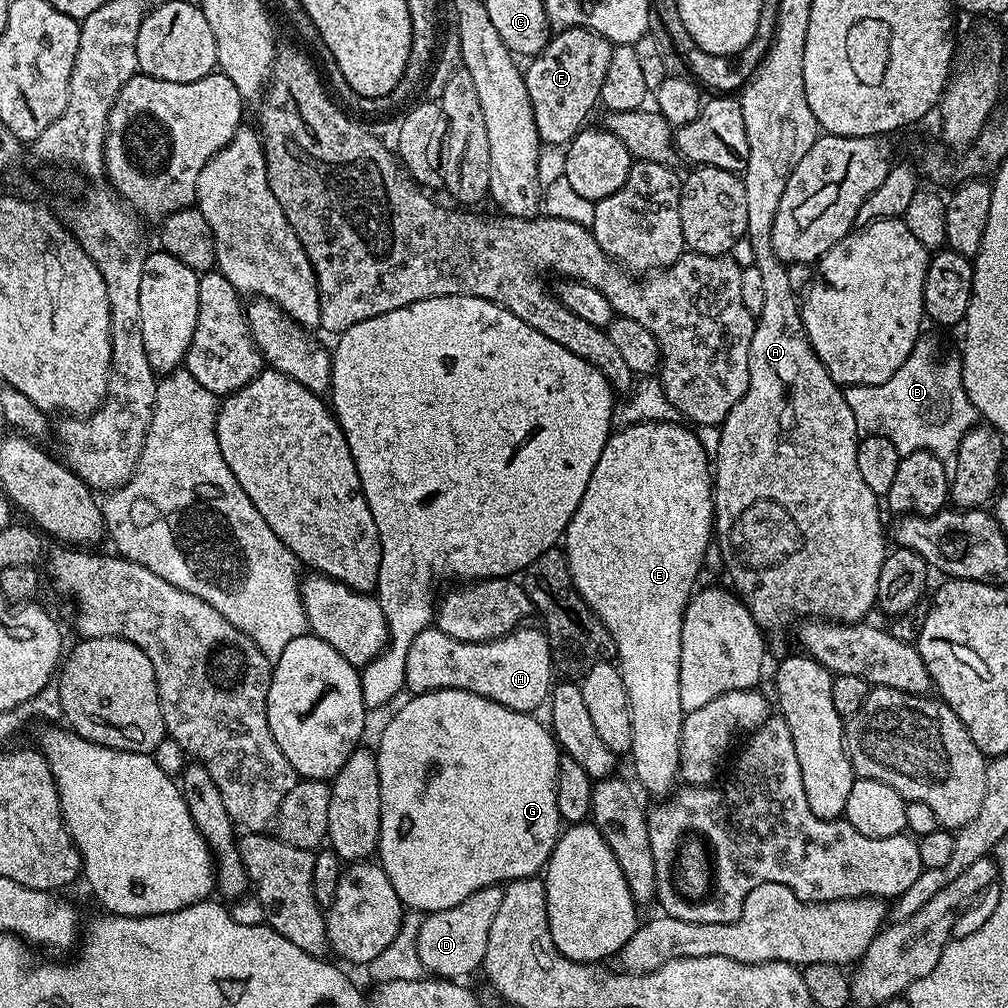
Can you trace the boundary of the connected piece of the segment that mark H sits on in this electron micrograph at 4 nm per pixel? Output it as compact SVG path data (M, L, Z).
M434 626L423 628L414 638L414 642L410 642L410 650L406 650L404 683L407 691L419 694L443 688L457 688L458 690L470 690L474 694L482 694L515 712L532 714L537 711L535 708L543 709L554 687L552 651L545 632L539 627L528 627L515 628L508 636L502 636L497 640L487 640L484 644L455 640L442 634L442 630Z

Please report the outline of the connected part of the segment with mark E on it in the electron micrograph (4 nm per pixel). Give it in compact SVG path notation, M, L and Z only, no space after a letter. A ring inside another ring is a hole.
M643 420L641 424L629 424L627 428L613 431L602 450L602 458L598 458L598 466L594 466L594 474L590 474L590 482L586 485L586 494L582 494L582 502L578 502L578 510L570 518L568 528L562 537L562 551L568 559L568 569L572 575L578 594L590 606L590 610L606 626L616 644L615 659L622 674L622 682L626 682L626 698L630 702L630 722L634 726L634 742L630 759L636 767L636 776L640 779L639 787L653 792L656 798L664 798L677 787L680 774L680 743L682 742L682 726L685 711L682 706L682 690L680 689L680 659L682 658L682 622L688 601L697 587L696 575L704 564L704 555L708 552L708 544L714 540L714 509L712 494L714 491L714 468L710 463L710 455L703 448L697 433L691 427L671 420Z

